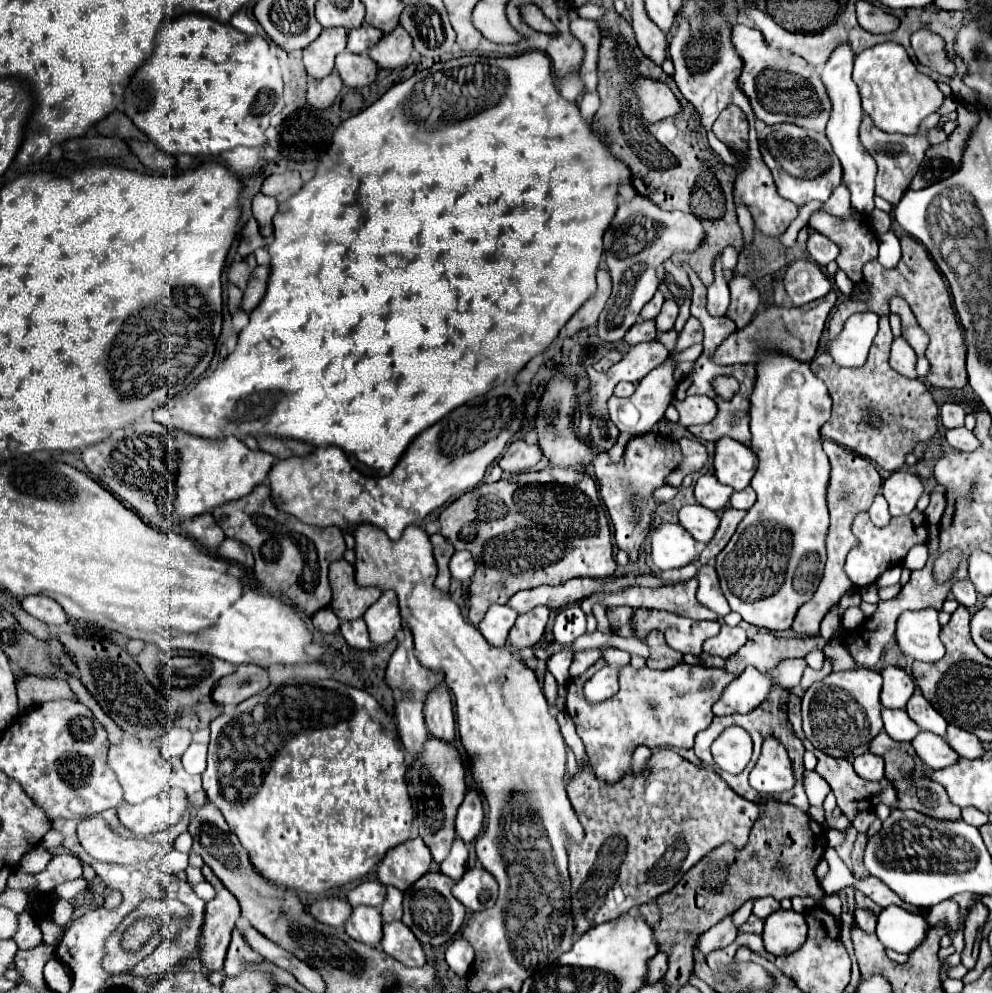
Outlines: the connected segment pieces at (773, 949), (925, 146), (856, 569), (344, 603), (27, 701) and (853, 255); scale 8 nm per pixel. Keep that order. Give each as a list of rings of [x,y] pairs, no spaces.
[[[777,910],[765,920],[763,944],[769,954],[785,956],[799,950],[807,936],[803,914],[795,910]]]
[[[865,114],[863,116],[863,122],[861,122],[861,142],[863,146],[867,148],[867,152],[875,158],[877,166],[879,166],[879,172],[877,172],[877,184],[875,184],[875,194],[885,198],[887,202],[891,202],[893,206],[901,200],[903,192],[909,188],[909,182],[913,180],[913,176],[917,174],[919,170],[919,164],[923,162],[925,158],[925,152],[931,148],[929,144],[929,138],[927,138],[927,132],[931,128],[935,128],[939,124],[941,116],[939,114],[931,114],[919,128],[919,132],[915,136],[903,136],[903,134],[887,134],[887,132],[881,132],[879,128],[873,126],[871,118]]]
[[[913,510],[907,516],[897,516],[891,520],[889,526],[885,528],[877,528],[871,520],[867,512],[861,512],[855,522],[853,522],[853,534],[859,540],[859,546],[853,548],[847,556],[847,564],[845,564],[845,572],[851,578],[851,582],[855,584],[855,588],[863,588],[873,584],[887,568],[897,566],[909,552],[909,548],[913,548],[915,544],[925,544],[927,542],[927,520],[919,510]]]
[[[347,560],[329,566],[329,584],[333,590],[331,610],[339,620],[357,620],[381,596],[379,588],[361,588],[355,582],[355,568]]]
[[[23,676],[17,682],[17,696],[19,696],[19,708],[23,712],[33,710],[47,700],[59,700],[59,698],[77,700],[77,696],[71,692],[69,684],[63,678],[41,678],[41,676]]]
[[[817,210],[817,212],[813,212],[811,218],[809,218],[809,226],[811,226],[813,230],[817,230],[819,234],[827,236],[829,240],[833,240],[833,242],[841,248],[841,254],[839,254],[839,258],[837,258],[839,268],[841,268],[855,284],[861,284],[861,282],[863,282],[863,272],[861,272],[861,270],[863,270],[863,266],[865,266],[867,262],[871,262],[871,260],[877,258],[877,246],[879,246],[877,236],[875,236],[875,232],[871,232],[871,226],[869,226],[869,222],[867,222],[867,218],[861,216],[861,214],[857,214],[855,210],[853,210],[853,216],[849,216],[849,218],[845,218],[845,220],[833,216],[833,214],[825,212],[825,210]]]

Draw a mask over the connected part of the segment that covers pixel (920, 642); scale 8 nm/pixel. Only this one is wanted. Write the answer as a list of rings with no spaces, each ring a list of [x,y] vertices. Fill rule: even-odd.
[[[927,608],[921,612],[905,612],[897,620],[897,646],[903,656],[917,662],[937,662],[945,654],[939,640],[937,610]]]

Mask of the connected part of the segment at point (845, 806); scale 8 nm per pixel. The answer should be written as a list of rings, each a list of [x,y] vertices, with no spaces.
[[[805,744],[807,750],[813,750],[817,756],[817,772],[829,782],[831,792],[837,798],[837,806],[841,808],[843,814],[849,816],[849,820],[853,820],[857,816],[857,812],[863,808],[863,804],[859,802],[869,802],[871,796],[875,794],[883,794],[885,802],[895,808],[897,804],[897,796],[895,796],[895,788],[891,786],[891,782],[887,778],[883,778],[881,782],[865,782],[863,778],[857,776],[857,772],[853,770],[851,762],[845,758],[831,758],[827,754],[823,754],[821,750],[813,748],[811,744]]]

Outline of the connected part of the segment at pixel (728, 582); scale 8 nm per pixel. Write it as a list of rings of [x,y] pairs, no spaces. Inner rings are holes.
[[[769,354],[765,356],[759,364],[757,364],[757,382],[755,382],[755,390],[751,394],[751,450],[759,456],[759,468],[751,480],[751,488],[757,492],[757,502],[753,504],[751,510],[747,510],[745,518],[741,520],[741,524],[737,526],[733,538],[729,540],[729,544],[721,550],[721,554],[717,556],[717,574],[721,580],[721,590],[731,606],[733,612],[739,612],[743,616],[745,622],[751,622],[755,626],[763,626],[769,630],[789,630],[793,624],[793,618],[797,614],[797,610],[803,606],[803,602],[811,600],[815,594],[815,588],[819,586],[821,578],[823,578],[823,566],[827,560],[825,554],[825,536],[829,530],[829,512],[827,512],[827,502],[825,502],[825,492],[827,492],[827,482],[829,482],[829,460],[827,454],[821,448],[821,436],[819,430],[821,426],[827,422],[831,414],[831,398],[827,394],[827,386],[811,372],[809,364],[805,362],[795,362],[795,358],[789,356],[781,356],[781,354]]]

